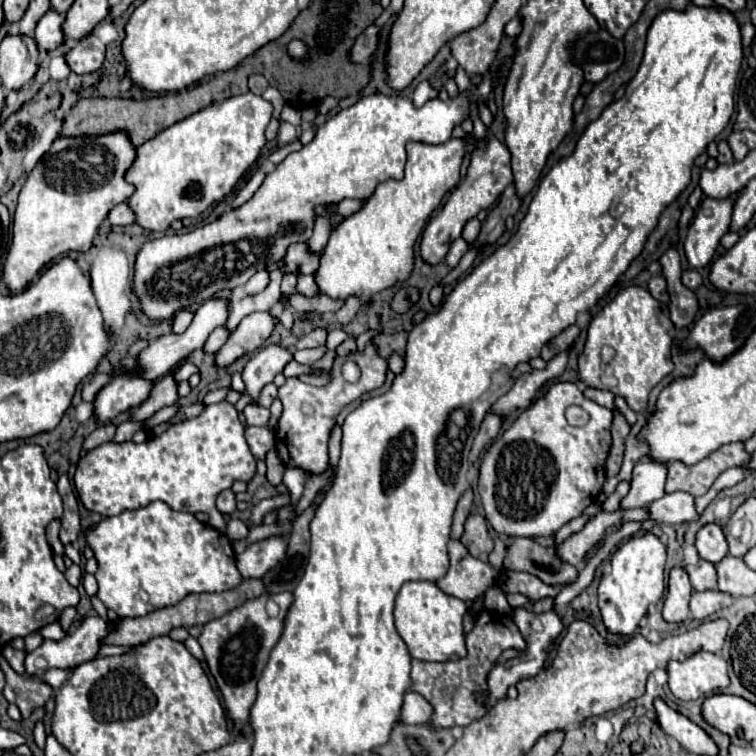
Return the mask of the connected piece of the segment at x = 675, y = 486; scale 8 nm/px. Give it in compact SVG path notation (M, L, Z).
M743 442L725 444L693 466L675 460L669 466L671 474L667 476L665 492L673 493L681 490L691 496L703 496L723 470L733 466L745 466L749 460L751 454L745 450Z

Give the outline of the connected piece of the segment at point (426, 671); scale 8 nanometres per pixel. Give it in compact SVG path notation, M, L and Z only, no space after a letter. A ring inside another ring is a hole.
M481 612L481 616L475 622L475 628L467 634L465 642L467 642L469 654L461 660L441 662L441 664L419 662L411 668L411 680L413 680L411 690L425 694L425 700L433 706L433 716L429 724L435 730L451 728L451 726L467 726L473 720L483 718L487 714L487 706L479 702L477 694L487 692L487 674L491 672L491 668L495 666L503 650L525 648L525 640L521 638L521 632L515 626L515 622L509 616L503 616L503 614L499 616L495 612Z

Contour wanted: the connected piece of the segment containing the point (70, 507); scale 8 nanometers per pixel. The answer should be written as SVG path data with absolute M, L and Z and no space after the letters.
M63 474L59 480L57 480L57 486L59 486L59 494L63 498L63 504L65 504L65 514L61 518L61 532L59 532L59 540L63 546L71 544L77 540L79 532L81 532L81 524L79 524L79 508L77 508L77 496L73 494L73 488L71 488L71 482L69 482L69 476Z

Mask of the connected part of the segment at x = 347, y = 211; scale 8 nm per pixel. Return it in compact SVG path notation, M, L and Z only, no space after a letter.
M341 200L341 202L337 204L337 214L341 214L341 216L351 216L351 214L359 212L359 210L363 208L363 204L365 204L365 200Z

